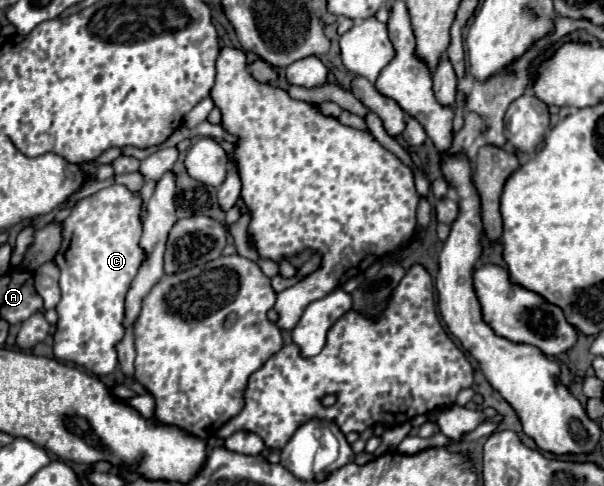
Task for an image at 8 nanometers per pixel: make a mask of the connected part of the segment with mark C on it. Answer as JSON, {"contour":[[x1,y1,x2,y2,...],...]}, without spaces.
{"contour":[[112,184,88,198,82,198,70,212,70,216,60,224,62,226,62,246,54,256,54,262,60,270,60,288,62,300,56,306,60,316,54,334,54,356,62,362,72,362,82,366,94,376,106,376,118,366,116,344,124,338,124,316,126,316,126,294,132,280,138,274,140,264,146,258,146,252,140,248,142,234,142,198,140,192,130,192,122,184]]}

